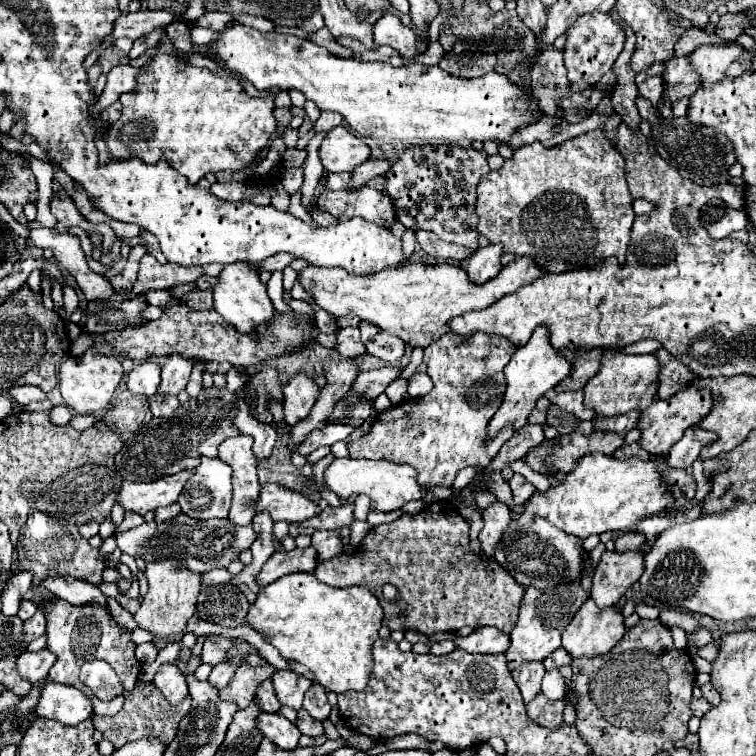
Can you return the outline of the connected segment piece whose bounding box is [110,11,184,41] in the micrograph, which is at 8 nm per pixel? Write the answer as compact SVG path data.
M138 11L138 13L122 13L118 23L114 25L114 31L110 37L128 37L128 39L138 39L148 35L154 29L168 27L176 21L184 21L182 15L174 15L168 11Z

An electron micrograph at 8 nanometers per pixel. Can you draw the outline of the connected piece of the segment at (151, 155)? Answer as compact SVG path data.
M166 35L158 41L156 53L142 69L152 69L152 77L148 75L148 71L142 71L138 75L136 89L120 97L122 117L110 125L106 135L96 139L96 147L104 163L110 159L128 159L134 155L144 159L146 163L156 163L160 157L166 157L178 173L182 173L190 183L196 185L206 173L242 171L244 167L248 167L268 145L266 141L276 131L274 97L250 97L232 77L218 77L206 67L190 65L188 59L176 53L176 47Z

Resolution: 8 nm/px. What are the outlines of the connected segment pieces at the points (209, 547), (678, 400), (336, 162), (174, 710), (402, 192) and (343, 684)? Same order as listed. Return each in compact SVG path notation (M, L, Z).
M178 515L176 519L156 525L152 523L142 523L140 527L134 527L126 533L120 533L116 537L118 547L132 555L132 557L144 557L150 561L158 559L174 559L180 567L188 567L198 573L212 571L216 567L228 567L232 561L240 557L242 551L250 549L250 545L256 541L256 531L252 525L236 525L230 519L208 519L208 521L198 521L190 519L188 515Z
M686 387L682 391L678 391L678 395L672 395L668 399L656 399L652 405L650 405L650 411L652 411L652 423L650 423L650 411L646 409L642 413L642 419L638 421L638 427L642 431L640 435L640 441L642 447L646 447L646 451L650 455L656 455L656 453L668 453L672 449L672 445L676 445L684 431L692 425L696 425L698 421L702 421L708 411L712 411L714 407L714 395L710 389L698 389L698 387Z
M338 125L322 141L320 159L324 169L330 173L350 173L354 167L370 159L370 147L360 137L350 133L344 125Z
M138 681L132 691L124 691L122 695L124 695L126 703L120 709L120 713L116 713L112 717L94 717L92 719L94 729L100 731L102 737L114 745L114 749L120 749L122 745L136 741L136 739L142 739L142 737L158 737L158 739L162 739L162 743L170 743L176 737L180 721L188 715L190 707L192 707L190 697L186 697L184 701L180 701L176 705L168 703L160 695L160 691L154 687L154 683Z
M418 145L404 151L404 155L392 165L386 177L386 193L394 199L396 217L398 221L412 231L432 231L442 241L464 245L468 249L478 249L478 215L474 213L476 203L476 185L478 181L490 171L486 151L476 151L474 147L460 147L460 145Z
M286 575L286 579L278 579L278 583L270 583L262 589L262 593L258 595L256 603L250 605L250 613L246 617L246 623L252 625L256 631L262 631L266 633L266 637L270 637L270 643L280 651L280 655L284 659L294 659L298 661L300 665L306 665L314 675L316 675L316 681L326 689L326 691L332 691L332 693L346 693L346 691L362 691L370 679L370 673L372 673L372 643L378 639L378 631L382 627L382 619L384 619L384 611L376 599L376 595L368 589L368 587L362 587L362 585L354 585L354 587L346 587L346 589L336 589L336 587L328 587L324 583L320 583L314 575Z

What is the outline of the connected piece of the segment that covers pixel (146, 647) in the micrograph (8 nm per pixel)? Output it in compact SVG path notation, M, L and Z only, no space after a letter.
M143 644L143 650L136 650L136 658L142 663L152 663L155 661L159 650L154 644Z

